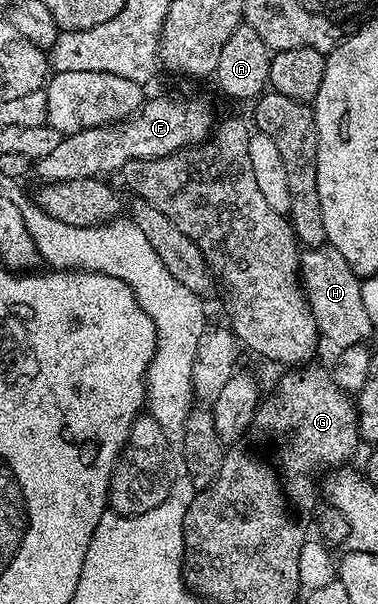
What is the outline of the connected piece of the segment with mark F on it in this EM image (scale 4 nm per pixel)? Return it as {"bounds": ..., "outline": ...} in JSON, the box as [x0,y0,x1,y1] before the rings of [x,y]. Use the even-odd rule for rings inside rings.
{"bounds":[34,95,213,183],"outline":[[[160,95],[157,99],[149,98],[139,111],[123,122],[104,124],[101,127],[88,128],[73,135],[63,136],[52,152],[46,153],[46,157],[35,160],[34,175],[36,171],[37,177],[44,183],[108,177],[111,171],[123,172],[125,165],[132,159],[161,159],[172,155],[175,151],[183,151],[189,145],[199,145],[209,138],[213,131],[212,107],[206,100],[171,99],[168,95]]]}

